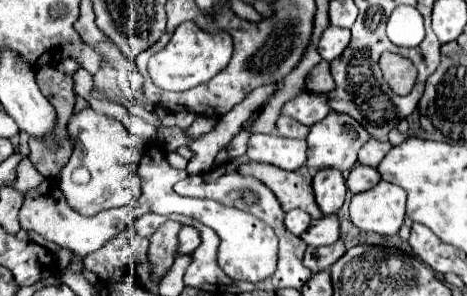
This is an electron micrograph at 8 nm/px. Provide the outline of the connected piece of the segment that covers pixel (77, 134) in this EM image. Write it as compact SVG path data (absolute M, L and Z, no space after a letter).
M92 107L72 113L66 129L74 149L68 163L60 169L56 181L68 203L82 215L94 215L102 209L132 205L140 197L138 163L146 151L146 141L130 135L118 119L98 113Z

